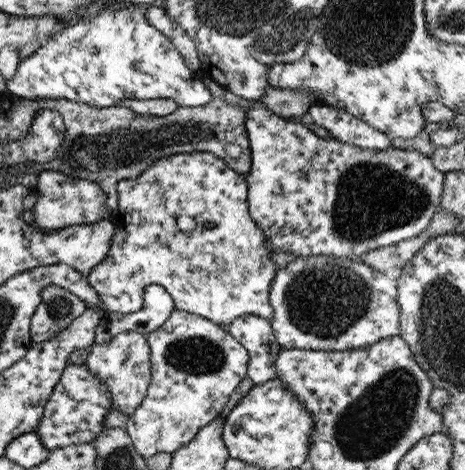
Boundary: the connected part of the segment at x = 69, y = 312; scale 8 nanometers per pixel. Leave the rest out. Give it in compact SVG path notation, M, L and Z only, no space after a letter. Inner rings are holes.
M54 283L44 287L42 301L30 322L32 344L50 340L87 310L84 300Z

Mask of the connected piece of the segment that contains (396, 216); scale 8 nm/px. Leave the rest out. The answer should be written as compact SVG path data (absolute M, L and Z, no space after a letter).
M201 75L204 85L210 90L210 94L214 97L223 97L229 104L238 104L246 108L246 133L248 133L248 140L250 141L251 152L251 167L250 172L246 175L246 182L248 183L248 204L249 213L252 220L262 228L262 233L265 237L265 243L268 244L274 251L282 251L288 255L295 255L296 257L312 257L317 255L325 255L330 257L337 257L338 259L348 258L357 260L364 254L375 250L376 248L388 247L396 245L402 240L408 240L423 232L424 229L431 230L435 225L436 212L440 206L440 197L443 191L443 182L445 173L440 172L434 166L434 162L430 157L420 154L418 151L402 150L394 147L386 148L386 150L375 151L364 148L358 148L354 145L349 145L335 138L328 140L316 135L306 122L288 121L288 118L283 119L281 116L274 114L272 110L264 108L257 100L246 100L228 92L228 89L222 88L216 84L211 77Z

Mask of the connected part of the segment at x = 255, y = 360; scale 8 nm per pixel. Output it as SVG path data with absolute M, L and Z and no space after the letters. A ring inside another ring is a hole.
M256 315L238 316L230 323L229 333L248 350L247 378L264 384L275 378L274 361L281 351L271 320Z

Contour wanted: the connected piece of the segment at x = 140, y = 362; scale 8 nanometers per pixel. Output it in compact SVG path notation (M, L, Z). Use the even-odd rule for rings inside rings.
M124 331L109 341L93 343L88 349L85 366L110 390L112 409L124 412L126 416L134 414L151 383L151 352L145 335Z

